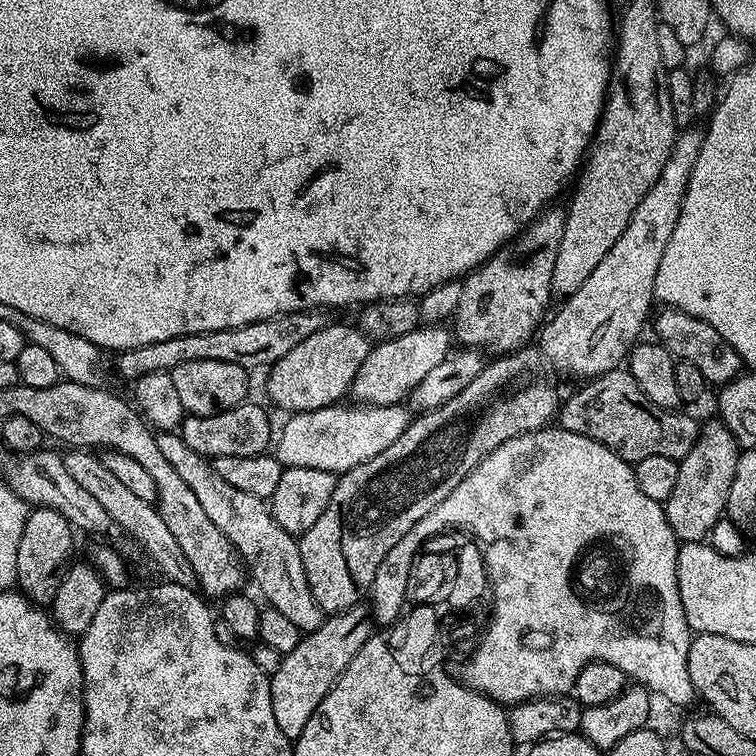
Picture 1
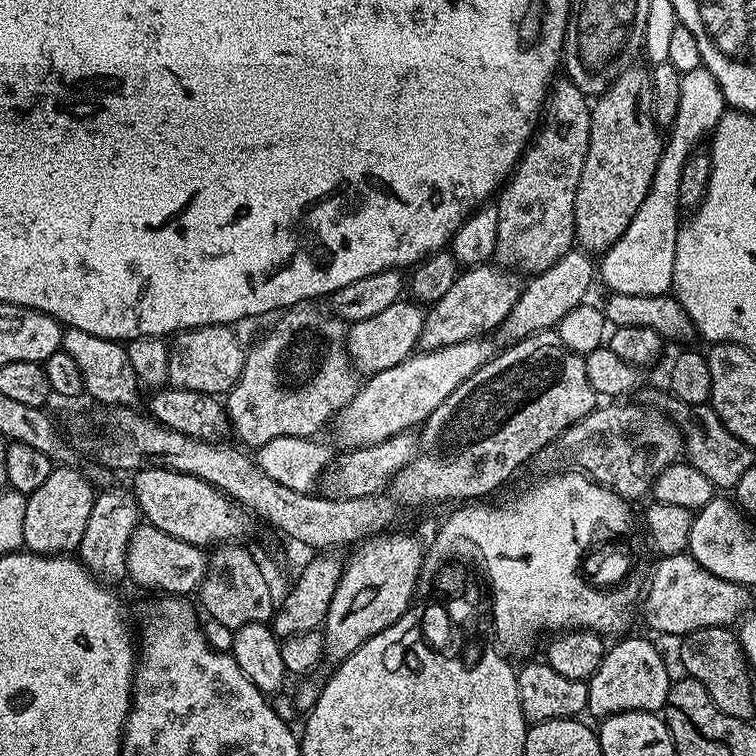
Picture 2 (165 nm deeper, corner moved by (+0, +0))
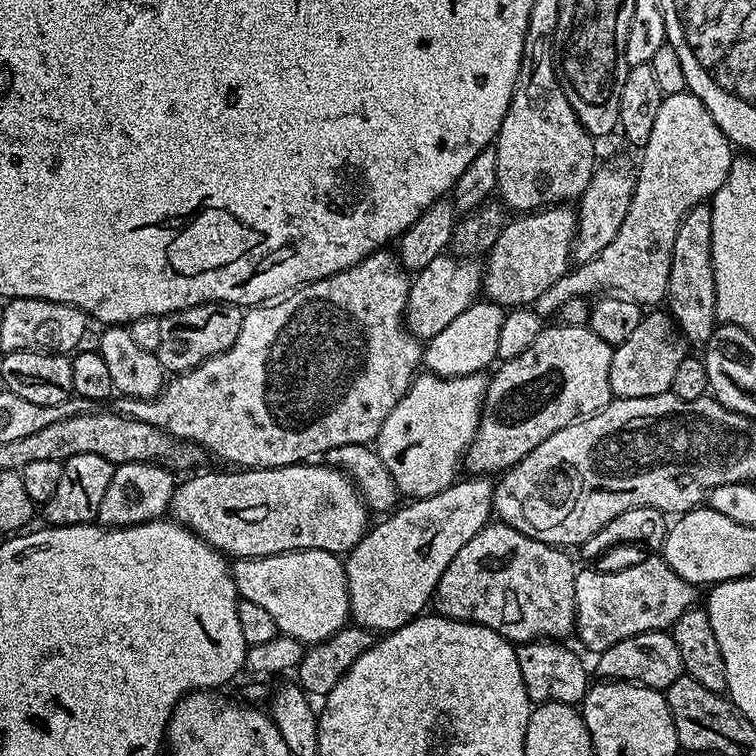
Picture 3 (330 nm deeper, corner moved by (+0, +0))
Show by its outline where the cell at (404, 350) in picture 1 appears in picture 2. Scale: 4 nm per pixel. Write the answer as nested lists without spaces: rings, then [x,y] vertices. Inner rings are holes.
[[[492,262],[465,267],[457,275],[454,286],[427,309],[419,347],[424,350],[445,348],[492,334],[488,332],[495,333],[520,297],[522,284],[515,279],[519,280],[511,271]]]

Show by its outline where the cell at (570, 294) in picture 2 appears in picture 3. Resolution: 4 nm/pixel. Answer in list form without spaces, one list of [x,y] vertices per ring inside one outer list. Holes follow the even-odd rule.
[[[608,160],[597,167],[590,178],[590,186],[586,186],[578,201],[576,240],[572,243],[572,259],[577,265],[593,260],[599,252],[606,250],[606,246],[610,246],[610,242],[614,242],[614,234],[618,234],[618,230],[622,230],[622,222],[626,222],[626,210],[630,210],[635,189],[633,161],[631,164],[628,160]]]

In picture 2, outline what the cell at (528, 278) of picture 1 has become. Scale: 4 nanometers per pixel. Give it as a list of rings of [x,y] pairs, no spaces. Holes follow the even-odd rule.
[[[567,78],[553,79],[542,123],[498,196],[498,246],[495,263],[513,273],[545,272],[576,244],[574,198],[590,142],[589,97]]]

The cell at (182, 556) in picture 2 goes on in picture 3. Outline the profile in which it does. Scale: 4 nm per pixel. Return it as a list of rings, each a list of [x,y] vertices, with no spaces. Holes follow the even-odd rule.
[[[300,548],[296,552],[283,552],[269,556],[246,556],[233,559],[230,564],[232,577],[236,583],[236,595],[241,600],[254,602],[254,606],[262,606],[262,610],[266,610],[266,614],[274,618],[277,629],[283,635],[301,640],[306,646],[330,638],[349,623],[350,598],[344,566],[345,561],[337,553],[317,548]]]

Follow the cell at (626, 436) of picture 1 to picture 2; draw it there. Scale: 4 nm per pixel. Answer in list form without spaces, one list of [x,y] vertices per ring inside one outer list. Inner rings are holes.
[[[645,386],[639,389],[639,394],[640,404],[646,408],[658,409],[676,425],[686,441],[687,463],[702,470],[702,474],[706,474],[706,478],[710,478],[713,489],[735,489],[742,474],[746,474],[746,470],[750,470],[750,466],[754,463],[754,450],[749,444],[743,444],[741,440],[734,438],[734,434],[730,434],[730,430],[726,430],[726,426],[718,418],[716,411],[712,409],[711,403],[687,404],[667,391],[659,392],[656,388],[645,388]]]

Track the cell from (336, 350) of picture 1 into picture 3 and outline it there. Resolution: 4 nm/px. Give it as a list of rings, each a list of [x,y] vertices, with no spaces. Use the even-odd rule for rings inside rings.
[[[452,254],[434,258],[430,266],[411,277],[404,311],[404,323],[407,324],[408,331],[421,342],[432,340],[434,334],[442,334],[442,330],[446,330],[446,326],[450,326],[458,314],[477,303],[483,282],[484,270],[479,259],[457,258]]]

